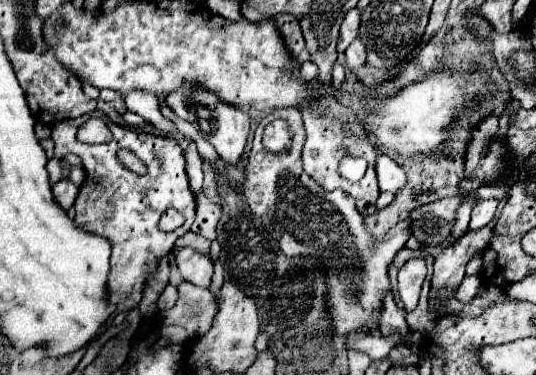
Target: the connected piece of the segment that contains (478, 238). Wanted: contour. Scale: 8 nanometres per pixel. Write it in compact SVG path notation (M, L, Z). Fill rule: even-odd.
M489 226L481 230L471 230L455 244L447 246L435 258L435 272L433 272L433 290L453 290L465 278L465 264L477 250L485 250L493 238L493 230Z

